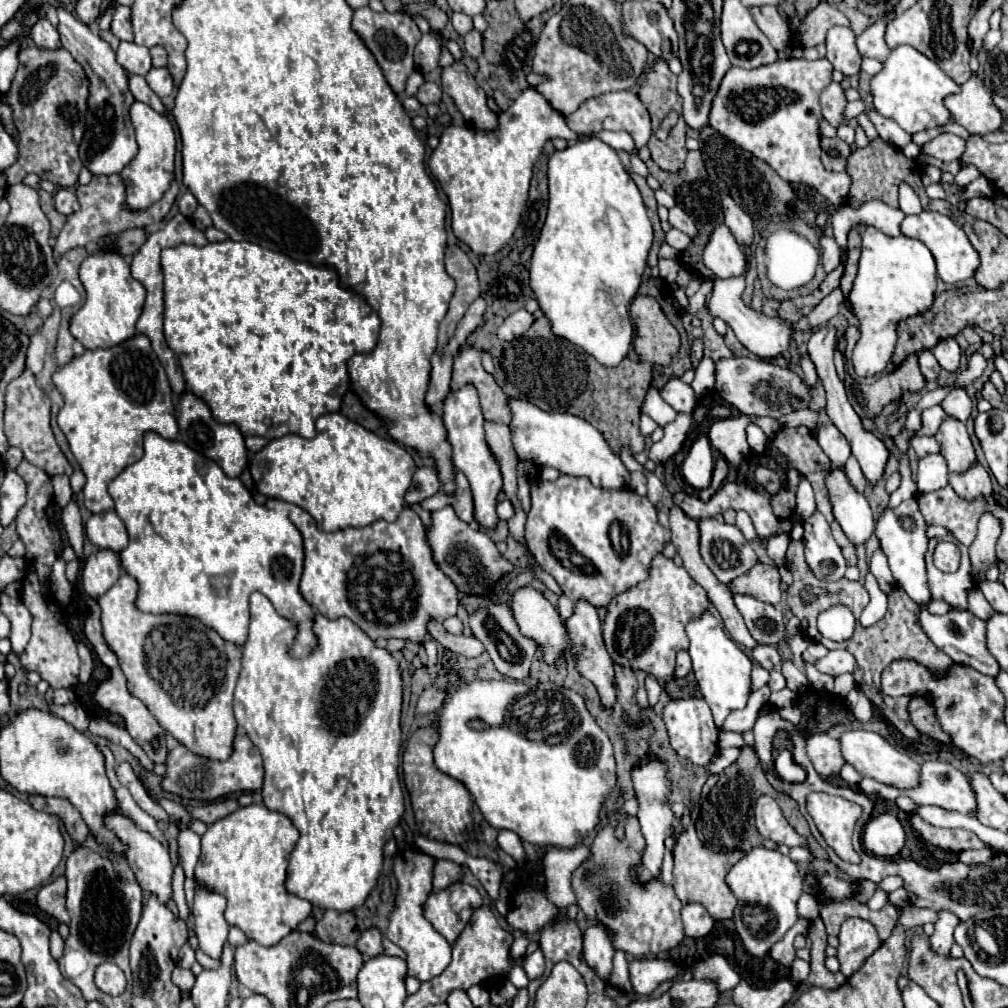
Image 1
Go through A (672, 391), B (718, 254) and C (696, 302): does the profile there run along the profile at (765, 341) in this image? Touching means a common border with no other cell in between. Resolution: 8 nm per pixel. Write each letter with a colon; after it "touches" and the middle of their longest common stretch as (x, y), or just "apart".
A: apart
B: touches (730, 277)
C: touches (710, 292)

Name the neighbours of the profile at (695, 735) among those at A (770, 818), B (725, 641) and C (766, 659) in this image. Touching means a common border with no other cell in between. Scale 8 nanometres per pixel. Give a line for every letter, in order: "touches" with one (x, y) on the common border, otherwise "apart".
A: apart
B: touches (711, 711)
C: apart

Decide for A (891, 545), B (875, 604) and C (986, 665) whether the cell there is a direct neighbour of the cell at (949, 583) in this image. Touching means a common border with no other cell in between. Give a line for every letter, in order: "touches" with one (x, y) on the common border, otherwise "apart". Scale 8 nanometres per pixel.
A: touches (926, 570)
B: apart
C: touches (959, 609)

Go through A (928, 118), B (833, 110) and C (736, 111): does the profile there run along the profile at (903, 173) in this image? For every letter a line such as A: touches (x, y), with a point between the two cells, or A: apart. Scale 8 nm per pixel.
A: apart
B: apart
C: touches (850, 186)

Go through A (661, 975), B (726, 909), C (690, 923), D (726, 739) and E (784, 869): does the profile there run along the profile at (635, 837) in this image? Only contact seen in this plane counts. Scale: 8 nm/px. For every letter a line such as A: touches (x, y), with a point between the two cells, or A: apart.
A: touches (644, 956)
B: touches (677, 895)
C: touches (682, 921)
D: apart
E: apart

